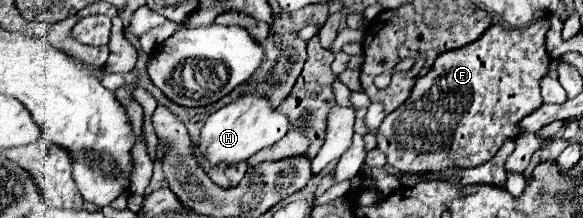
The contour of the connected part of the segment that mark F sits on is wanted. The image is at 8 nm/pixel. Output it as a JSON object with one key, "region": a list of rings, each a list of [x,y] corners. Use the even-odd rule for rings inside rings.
{"region":[[[549,20],[535,22],[527,28],[503,28],[493,24],[479,40],[475,40],[475,44],[443,52],[435,60],[429,74],[417,80],[405,104],[385,116],[383,124],[379,126],[377,148],[387,156],[387,164],[405,172],[439,172],[453,166],[481,166],[491,160],[501,144],[515,134],[515,124],[543,104],[539,80],[549,68],[549,56],[545,50],[547,30]]]}

